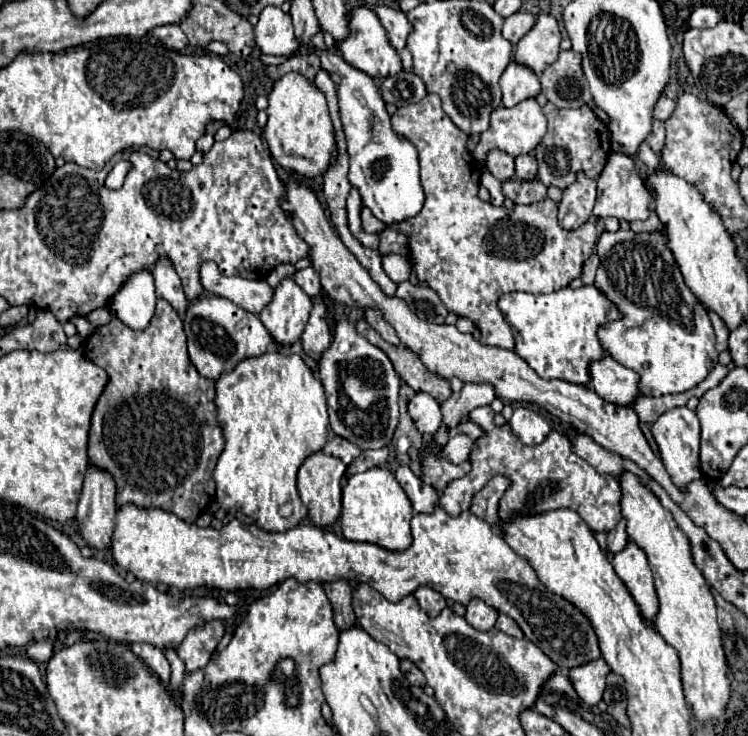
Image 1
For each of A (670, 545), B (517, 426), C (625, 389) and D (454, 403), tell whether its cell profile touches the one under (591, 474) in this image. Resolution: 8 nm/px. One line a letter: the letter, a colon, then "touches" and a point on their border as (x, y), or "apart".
A: touches (620, 498)
B: touches (522, 441)
C: apart
D: touches (477, 407)

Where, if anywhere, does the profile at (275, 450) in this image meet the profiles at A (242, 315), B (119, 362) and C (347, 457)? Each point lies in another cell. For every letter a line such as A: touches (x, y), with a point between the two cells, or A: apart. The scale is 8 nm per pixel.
A: touches (240, 361)
B: touches (222, 435)
C: touches (325, 443)

